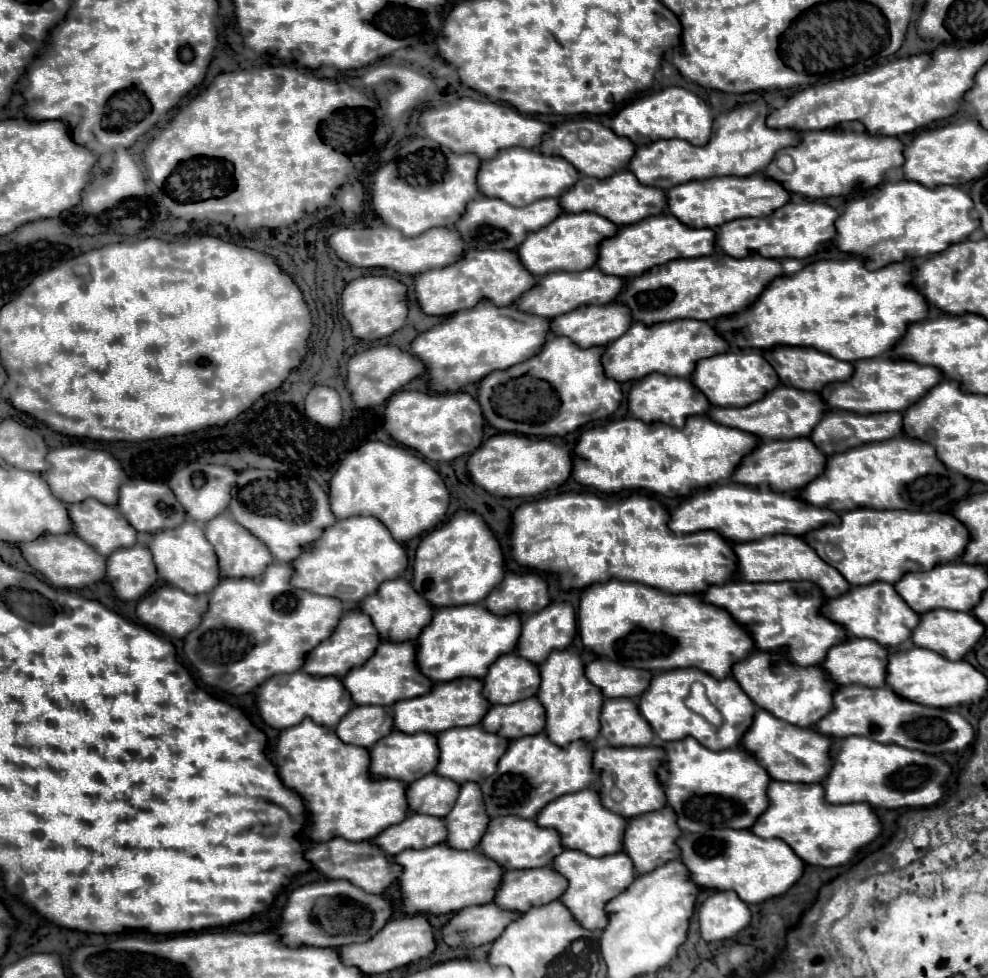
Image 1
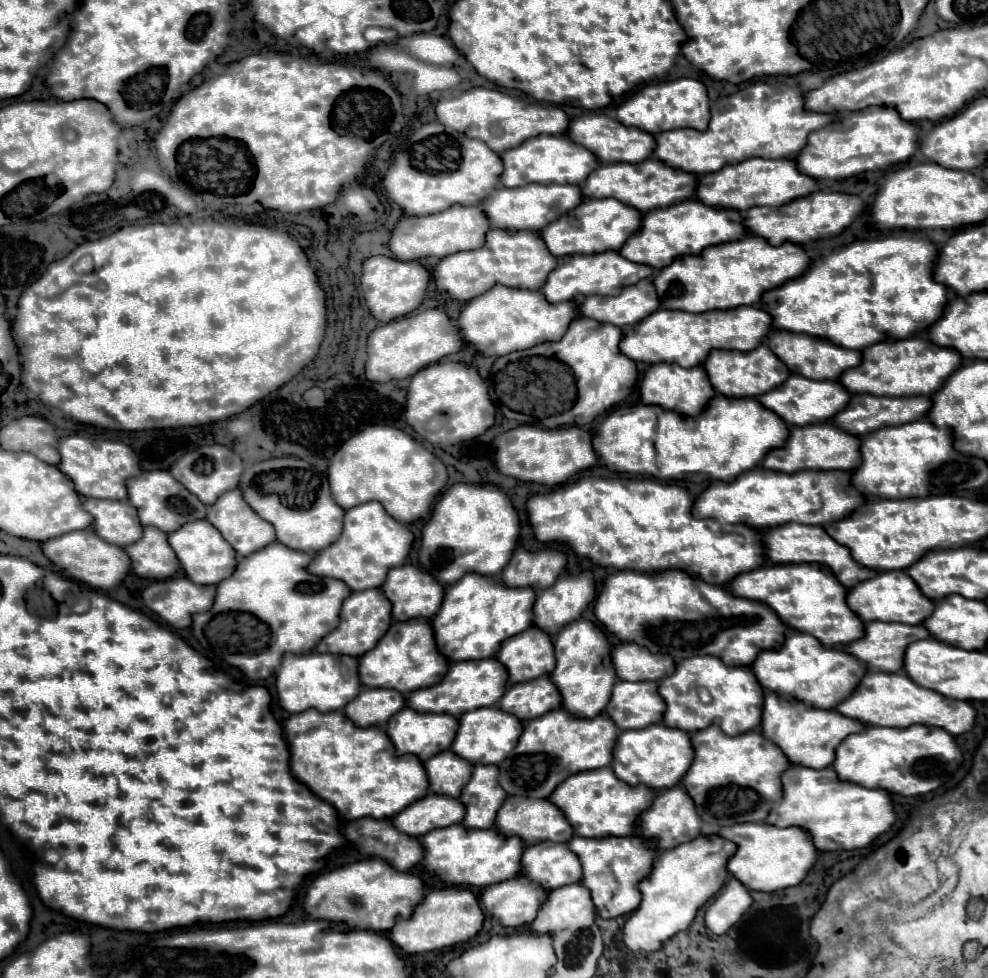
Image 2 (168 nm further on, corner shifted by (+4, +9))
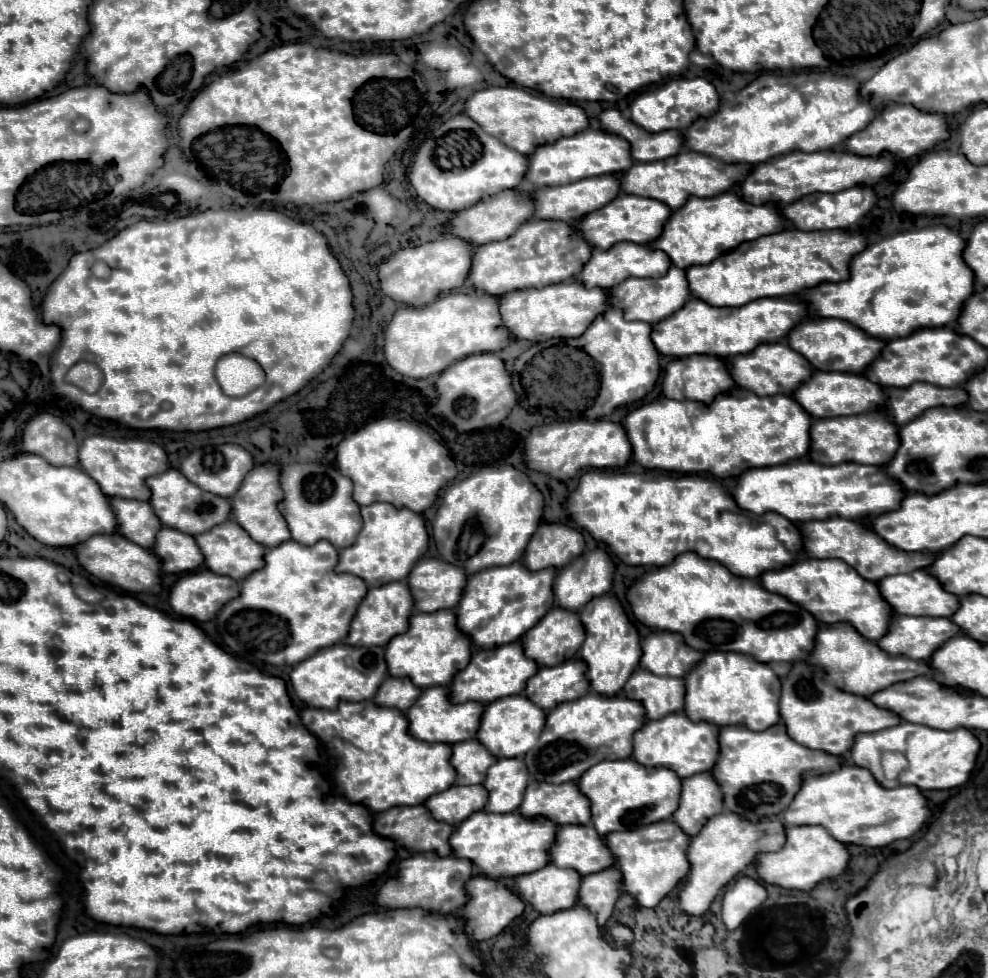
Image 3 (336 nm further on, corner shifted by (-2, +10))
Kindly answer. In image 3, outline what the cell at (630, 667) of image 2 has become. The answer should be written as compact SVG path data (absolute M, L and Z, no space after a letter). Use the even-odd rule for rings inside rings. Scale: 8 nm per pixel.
M654 632L642 642L640 666L658 676L686 676L704 652L690 648L676 632Z

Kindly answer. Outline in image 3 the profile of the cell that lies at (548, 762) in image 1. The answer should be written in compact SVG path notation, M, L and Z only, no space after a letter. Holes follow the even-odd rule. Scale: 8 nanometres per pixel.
M590 692L574 702L562 702L548 712L546 728L538 744L524 756L532 780L562 784L578 780L590 766L602 760L620 760L632 756L632 738L646 722L646 710L640 702L624 694L600 696ZM550 770L550 776L548 776Z

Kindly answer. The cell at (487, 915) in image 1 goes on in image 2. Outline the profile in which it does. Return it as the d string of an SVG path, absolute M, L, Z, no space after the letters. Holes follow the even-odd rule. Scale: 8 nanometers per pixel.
M514 877L486 887L480 893L480 907L502 927L524 927L536 917L544 899L542 887L532 887L528 879Z

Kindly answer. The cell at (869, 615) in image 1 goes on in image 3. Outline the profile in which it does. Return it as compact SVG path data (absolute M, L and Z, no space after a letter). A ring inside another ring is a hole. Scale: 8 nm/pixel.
M916 570L910 574L896 574L886 576L878 582L882 598L894 608L896 614L906 616L946 616L950 618L960 608L960 598L956 594L950 594L942 588L942 584L926 570Z

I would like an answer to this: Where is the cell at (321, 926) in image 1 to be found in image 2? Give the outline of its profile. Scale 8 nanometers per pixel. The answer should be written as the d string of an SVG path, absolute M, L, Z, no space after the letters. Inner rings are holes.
M368 859L368 861L350 863L350 865L336 867L332 871L324 871L324 873L316 875L316 879L312 879L308 883L302 901L304 901L306 915L310 915L312 919L322 919L322 921L334 923L334 927L328 927L326 931L338 929L338 931L382 931L382 933L386 933L394 925L394 917L412 915L414 907L420 903L422 897L424 897L424 883L418 875L400 873L400 871L392 869L386 861L380 861L380 859Z

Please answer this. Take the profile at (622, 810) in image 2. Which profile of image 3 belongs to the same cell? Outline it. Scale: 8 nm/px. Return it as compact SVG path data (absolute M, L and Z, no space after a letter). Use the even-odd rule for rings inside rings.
M632 758L604 760L578 780L580 790L592 800L592 824L600 836L616 830L636 830L652 822L668 820L678 808L682 778L670 768L648 768Z

